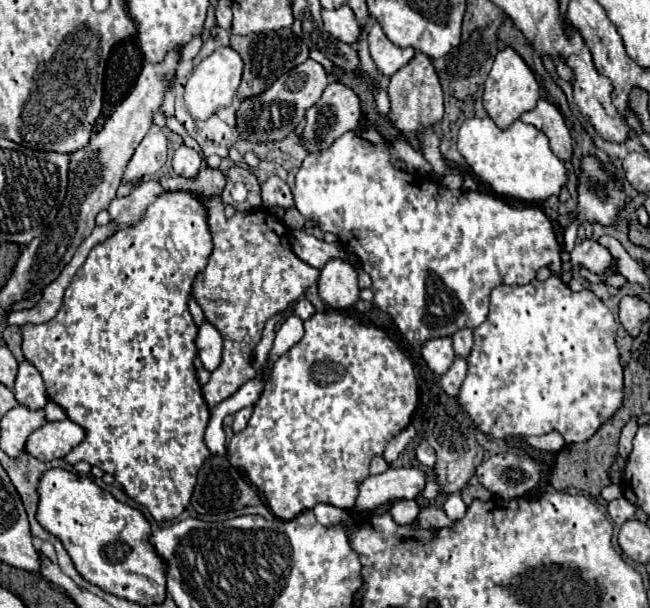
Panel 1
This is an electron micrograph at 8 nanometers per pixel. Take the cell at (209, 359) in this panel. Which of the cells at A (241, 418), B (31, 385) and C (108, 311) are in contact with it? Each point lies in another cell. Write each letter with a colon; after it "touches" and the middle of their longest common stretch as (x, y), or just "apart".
A: apart
B: apart
C: touches (196, 344)

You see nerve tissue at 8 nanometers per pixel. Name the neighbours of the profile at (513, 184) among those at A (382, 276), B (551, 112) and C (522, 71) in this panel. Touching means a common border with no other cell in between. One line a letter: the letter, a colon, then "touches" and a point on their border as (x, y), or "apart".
A: touches (498, 195)
B: touches (546, 137)
C: touches (498, 125)

